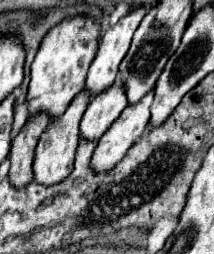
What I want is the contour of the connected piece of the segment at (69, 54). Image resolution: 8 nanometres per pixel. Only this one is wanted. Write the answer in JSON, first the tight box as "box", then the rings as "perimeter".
{"box":[28,16,100,116],"perimeter":[[[86,16],[66,18],[42,38],[38,54],[32,62],[32,78],[28,88],[30,114],[46,112],[50,116],[60,116],[60,112],[64,112],[70,100],[84,90],[84,80],[98,52],[98,44],[100,44],[100,26]]]}

